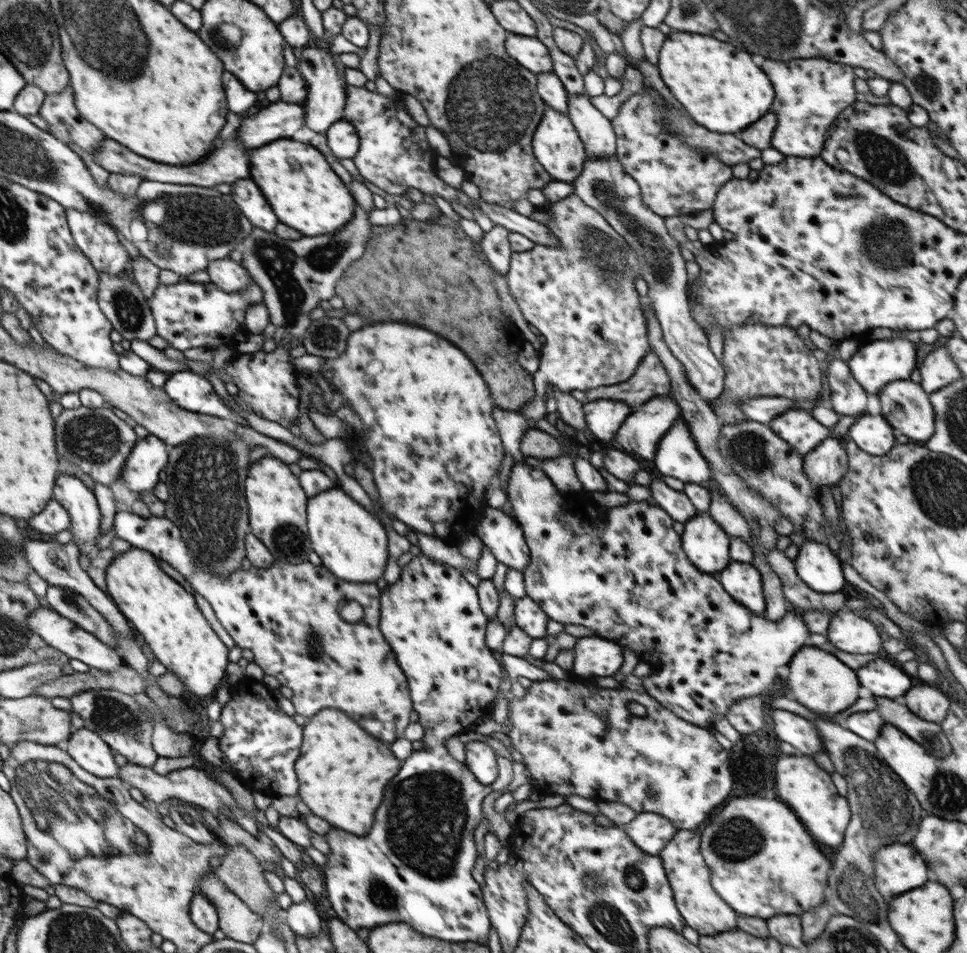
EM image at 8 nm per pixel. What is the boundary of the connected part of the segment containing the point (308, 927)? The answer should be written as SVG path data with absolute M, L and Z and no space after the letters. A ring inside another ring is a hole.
M312 896L292 904L285 912L285 922L296 936L316 936L323 928L324 921L316 910L316 899Z

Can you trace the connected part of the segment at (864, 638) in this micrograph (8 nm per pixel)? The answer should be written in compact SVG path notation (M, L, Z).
M846 609L833 613L826 636L836 648L854 654L877 654L883 647L875 624Z

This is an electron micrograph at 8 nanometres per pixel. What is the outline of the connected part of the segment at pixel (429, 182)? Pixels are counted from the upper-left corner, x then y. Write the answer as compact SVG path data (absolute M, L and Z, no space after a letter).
M348 85L343 118L354 126L359 136L359 149L353 158L356 168L365 179L372 182L374 186L382 188L388 194L402 195L409 188L417 188L423 195L436 194L436 196L442 196L448 202L458 202L464 208L470 209L471 200L469 196L462 189L446 184L436 174L436 169L434 168L437 161L434 160L436 153L425 137L425 127L419 125L408 113L408 109L404 105L404 96L405 94L402 92L392 96L384 96L377 92L371 92L365 87Z

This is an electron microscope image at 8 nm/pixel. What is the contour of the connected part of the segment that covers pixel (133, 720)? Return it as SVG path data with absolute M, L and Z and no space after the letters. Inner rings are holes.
M87 690L70 698L71 710L84 720L84 729L100 736L112 750L122 754L128 763L144 767L153 767L159 754L152 746L154 719L150 712L133 695L110 690Z

